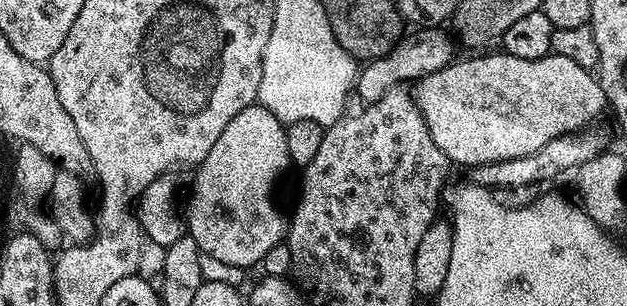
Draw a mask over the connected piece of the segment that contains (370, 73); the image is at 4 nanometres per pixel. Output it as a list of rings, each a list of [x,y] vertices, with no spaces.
[[[421,28],[416,32],[417,34],[406,33],[404,37],[398,41],[397,45],[393,47],[389,53],[385,54],[381,58],[374,58],[366,61],[364,65],[360,67],[357,80],[355,83],[356,97],[362,98],[362,103],[368,104],[371,102],[378,102],[388,90],[396,90],[402,84],[416,83],[418,80],[431,76],[431,72],[439,72],[444,66],[449,65],[454,61],[455,54],[449,51],[449,38],[445,34],[440,34],[442,31],[437,28]]]

